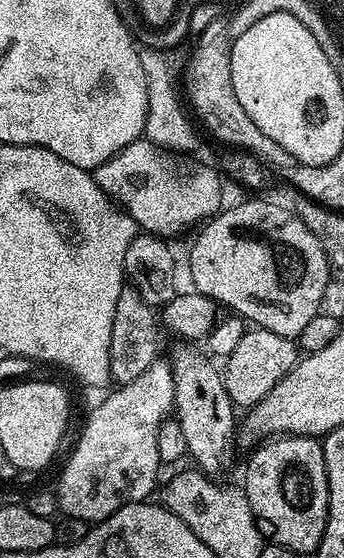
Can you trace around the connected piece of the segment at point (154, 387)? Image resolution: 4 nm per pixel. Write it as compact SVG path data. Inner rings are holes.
M169 360L153 361L148 371L115 390L91 411L74 454L62 469L56 496L59 510L67 517L91 523L104 521L120 507L145 502L154 484L155 489L159 484L156 439L162 424L174 413L174 380Z

